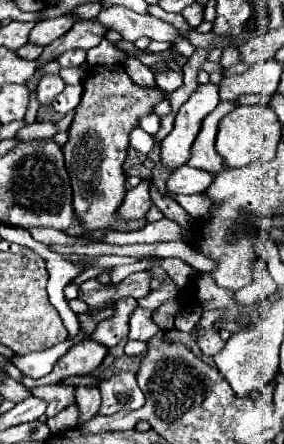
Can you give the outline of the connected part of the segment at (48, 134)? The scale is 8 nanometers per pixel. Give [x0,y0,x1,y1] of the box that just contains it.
[19,122,57,140]

